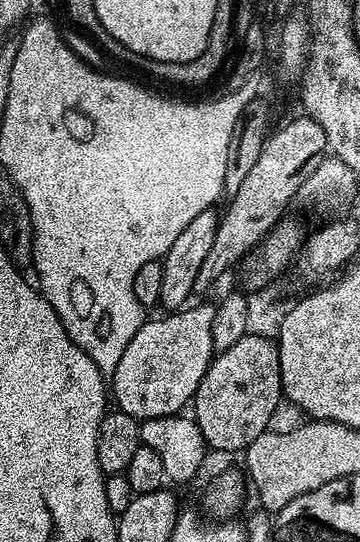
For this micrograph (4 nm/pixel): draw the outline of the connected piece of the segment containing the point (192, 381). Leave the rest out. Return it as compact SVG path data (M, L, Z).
M202 301L200 305L193 305L166 313L164 317L158 319L149 318L138 333L134 335L132 341L123 350L122 358L118 361L118 366L110 376L110 393L117 407L132 416L137 421L150 418L158 418L179 414L187 402L188 404L195 398L198 385L205 376L206 369L212 362L215 354L213 345L213 325L214 313L213 304L206 304Z

